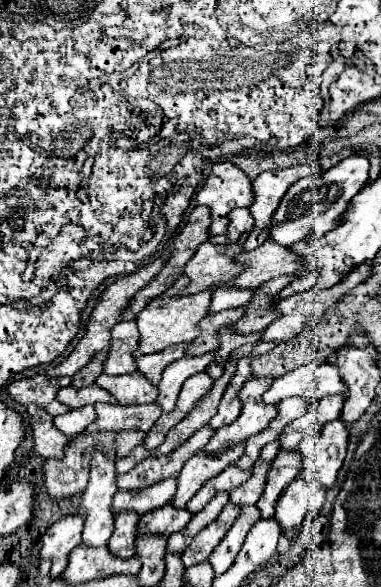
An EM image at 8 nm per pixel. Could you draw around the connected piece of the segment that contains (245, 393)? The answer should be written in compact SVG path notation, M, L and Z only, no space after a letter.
M269 378L245 382L245 386L239 392L242 402L241 416L233 424L215 430L215 436L203 446L203 452L221 454L241 442L247 442L253 434L259 434L263 432L263 428L269 426L269 422L277 416L277 406L265 406L261 400L269 384Z

